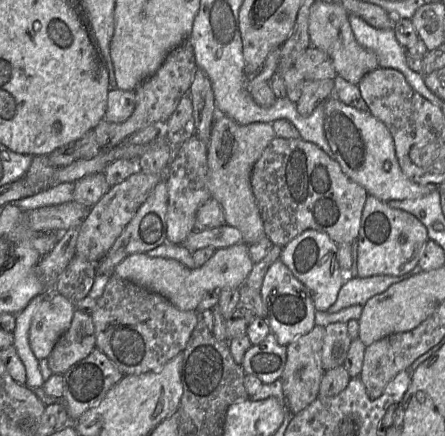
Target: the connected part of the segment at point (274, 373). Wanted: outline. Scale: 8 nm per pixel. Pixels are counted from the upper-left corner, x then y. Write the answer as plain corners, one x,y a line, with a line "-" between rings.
271,332
265,339
246,351
242,368
246,374
259,378
263,384
270,384
281,378
287,359
287,345
278,343

